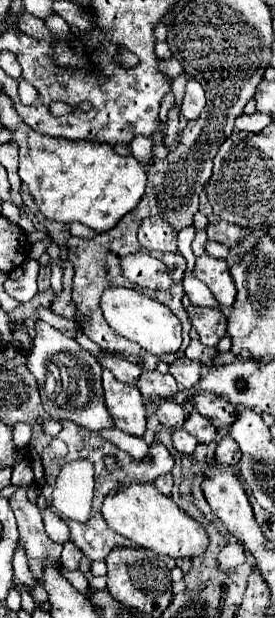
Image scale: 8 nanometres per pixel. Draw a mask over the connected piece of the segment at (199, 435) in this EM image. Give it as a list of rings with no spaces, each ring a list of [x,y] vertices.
[[[192,411],[192,413],[186,417],[182,429],[186,429],[190,435],[194,435],[200,443],[206,443],[206,445],[208,445],[212,439],[216,439],[216,429],[214,429],[214,425],[210,425],[210,421],[206,421],[206,419],[204,419],[200,413],[196,413],[196,411]]]

